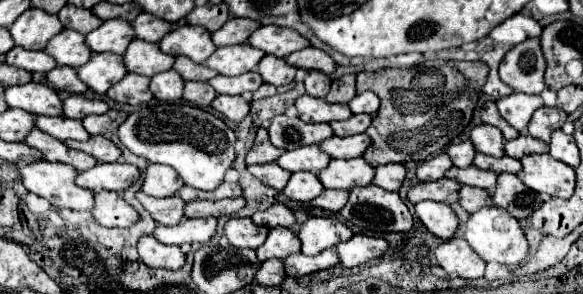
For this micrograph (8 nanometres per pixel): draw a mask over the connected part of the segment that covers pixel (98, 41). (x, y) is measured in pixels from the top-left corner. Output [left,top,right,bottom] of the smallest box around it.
[86,19,136,55]

